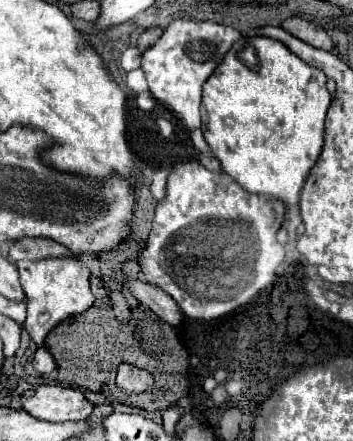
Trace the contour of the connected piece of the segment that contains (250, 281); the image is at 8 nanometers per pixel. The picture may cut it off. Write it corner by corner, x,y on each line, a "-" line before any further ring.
196,160
182,162
172,168
166,196
156,206
140,268
150,284
160,286
186,310
186,316
202,310
202,320
220,318
272,284
274,270
284,260
284,246
276,240
284,212
282,200
250,194
226,172
212,172

